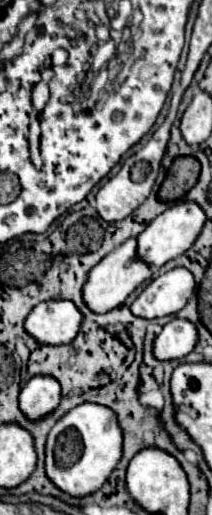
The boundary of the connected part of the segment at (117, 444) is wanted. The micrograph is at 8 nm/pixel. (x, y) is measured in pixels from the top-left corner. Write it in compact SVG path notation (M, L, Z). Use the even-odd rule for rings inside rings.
M83 403L71 413L63 415L49 431L45 447L45 475L47 479L71 497L87 497L101 489L111 471L121 459L121 429L115 413L103 405Z

